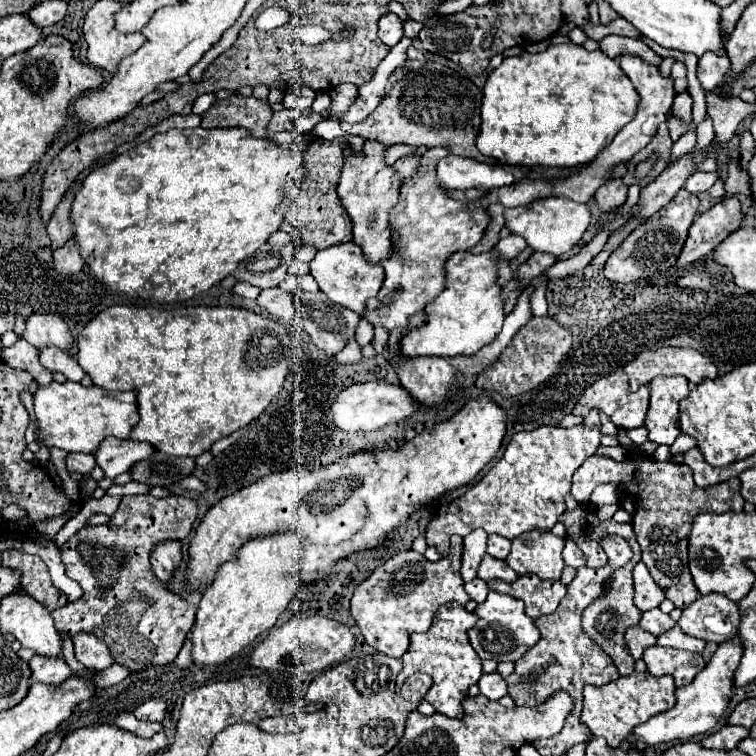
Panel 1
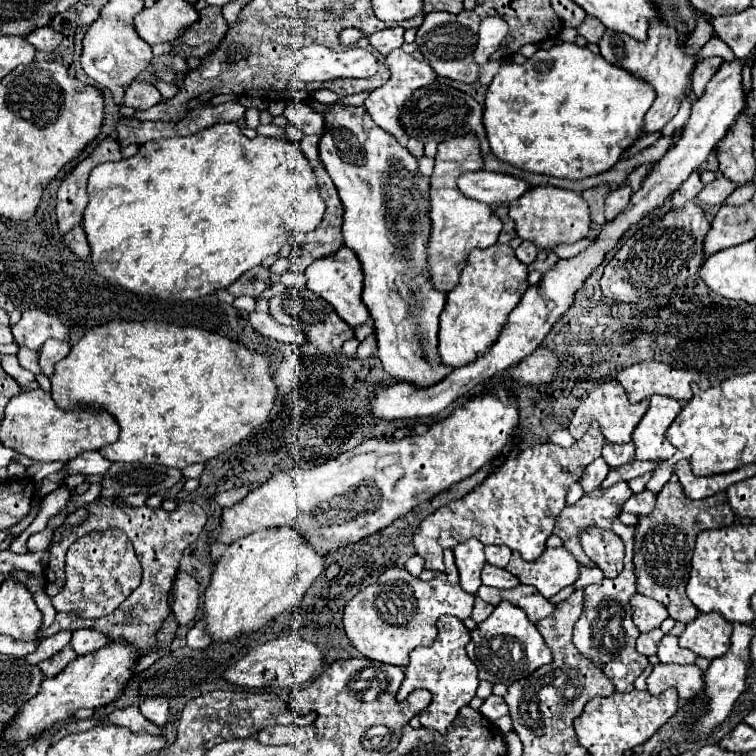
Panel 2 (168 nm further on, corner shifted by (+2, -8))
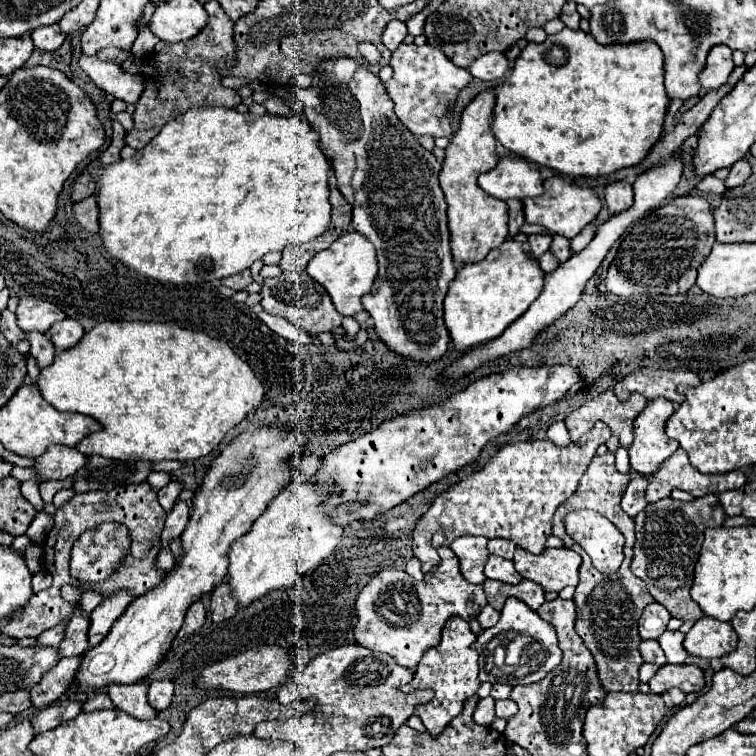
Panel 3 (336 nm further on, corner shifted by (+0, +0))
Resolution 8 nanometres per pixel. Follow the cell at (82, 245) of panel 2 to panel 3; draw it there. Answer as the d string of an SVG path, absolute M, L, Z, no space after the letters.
M88 196L86 200L76 202L74 216L84 230L98 232L100 228L98 228L98 200L96 200L96 196Z

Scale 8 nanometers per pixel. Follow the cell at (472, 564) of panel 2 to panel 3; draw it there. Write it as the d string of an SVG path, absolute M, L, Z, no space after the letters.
M462 536L456 538L450 548L460 560L462 576L472 584L484 584L484 564L488 560L488 540L482 536Z

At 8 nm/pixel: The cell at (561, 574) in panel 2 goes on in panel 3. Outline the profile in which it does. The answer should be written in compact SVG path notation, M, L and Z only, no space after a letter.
M516 548L514 566L526 580L538 582L546 592L560 592L566 586L578 586L580 554L570 548L546 548L536 556Z

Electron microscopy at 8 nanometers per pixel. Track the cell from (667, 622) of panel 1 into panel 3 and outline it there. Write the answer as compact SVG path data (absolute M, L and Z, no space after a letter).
M642 640L640 642L640 654L642 654L644 662L652 662L656 666L666 664L666 656L664 656L664 652L656 640Z

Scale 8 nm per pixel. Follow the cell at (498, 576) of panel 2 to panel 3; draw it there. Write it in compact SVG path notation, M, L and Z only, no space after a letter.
M494 554L486 562L484 574L490 580L498 580L498 582L504 582L504 584L518 584L522 580L522 576L516 572L512 560L506 560L506 558L500 558L500 556L494 556Z

